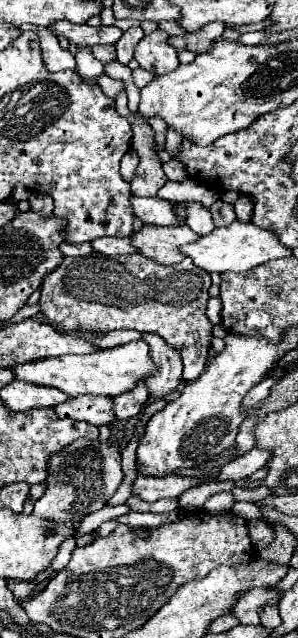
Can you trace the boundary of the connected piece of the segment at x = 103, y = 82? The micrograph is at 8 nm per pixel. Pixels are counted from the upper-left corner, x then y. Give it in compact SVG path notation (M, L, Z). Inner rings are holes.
M105 74L97 80L97 84L101 86L101 90L103 90L109 98L115 98L121 90L125 90L125 82L121 82L121 80L113 80L113 78L105 76Z

